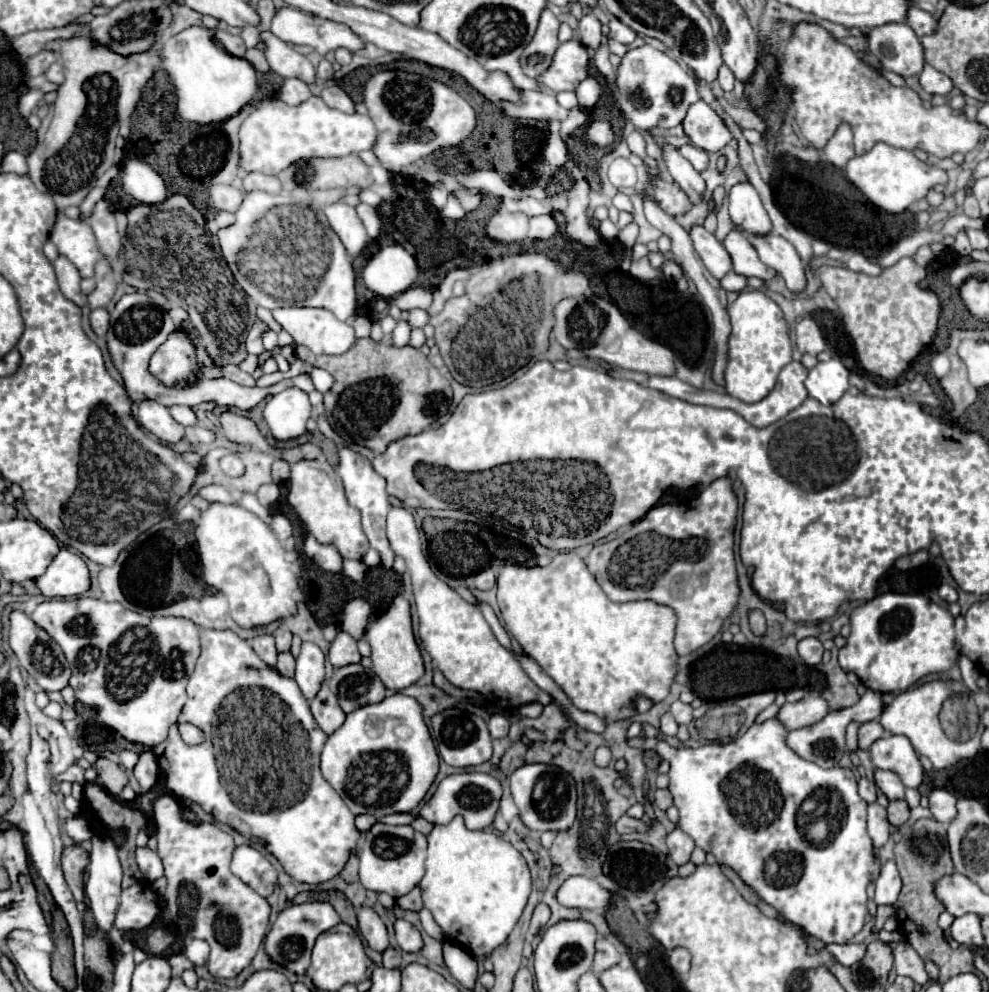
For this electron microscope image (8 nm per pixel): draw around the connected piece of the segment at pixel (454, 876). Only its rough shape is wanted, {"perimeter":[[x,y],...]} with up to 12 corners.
{"perimeter":[[430,832],[424,906],[446,940],[488,956],[530,896],[498,834]]}

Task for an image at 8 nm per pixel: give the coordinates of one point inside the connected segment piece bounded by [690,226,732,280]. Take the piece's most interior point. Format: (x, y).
(714, 255)

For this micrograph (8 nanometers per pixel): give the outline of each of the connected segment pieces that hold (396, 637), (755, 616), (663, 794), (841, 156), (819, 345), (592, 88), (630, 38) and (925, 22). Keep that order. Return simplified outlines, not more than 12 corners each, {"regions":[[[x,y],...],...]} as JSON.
{"regions":[[[396,596],[370,620],[374,672],[404,690],[424,676],[410,604]],[[760,610],[748,612],[754,636],[766,634],[766,618]],[[656,790],[654,804],[660,810],[672,806],[672,794],[668,790]],[[842,122],[824,146],[828,164],[838,168],[854,158],[852,130]],[[810,316],[796,322],[800,354],[816,356],[826,348],[818,324]],[[592,76],[576,88],[578,106],[592,108],[602,94]],[[618,18],[610,20],[610,36],[620,44],[632,44],[636,32]],[[912,8],[908,26],[916,36],[936,32],[938,18]]]}

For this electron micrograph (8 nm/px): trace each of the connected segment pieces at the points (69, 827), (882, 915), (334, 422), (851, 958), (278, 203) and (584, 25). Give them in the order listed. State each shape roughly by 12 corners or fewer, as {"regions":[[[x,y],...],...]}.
{"regions":[[[80,814],[66,820],[64,830],[74,842],[92,836],[88,822]],[[878,906],[873,932],[879,932],[894,914],[892,906]],[[356,340],[296,356],[336,378],[326,418],[382,454],[448,412],[450,382],[412,346]],[[866,944],[826,946],[844,966],[864,958]],[[246,196],[218,232],[258,306],[356,316],[352,258],[324,212]],[[592,14],[578,22],[578,34],[584,46],[598,48],[600,22]]]}

